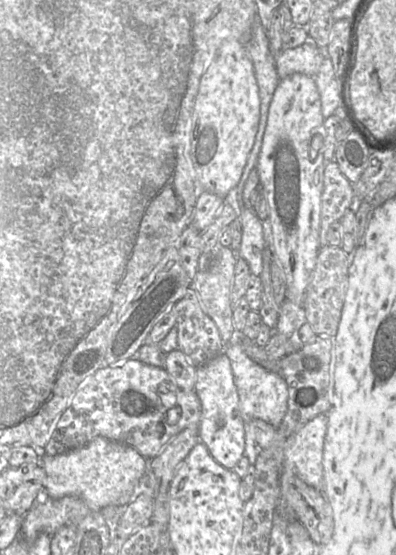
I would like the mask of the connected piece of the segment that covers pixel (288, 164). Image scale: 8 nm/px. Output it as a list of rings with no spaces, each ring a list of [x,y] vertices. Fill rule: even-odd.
[[[295,73],[280,79],[270,102],[262,146],[256,164],[261,190],[266,196],[269,207],[267,220],[271,225],[273,255],[285,275],[286,298],[296,304],[303,304],[306,286],[320,250],[320,211],[325,165],[322,150],[313,150],[310,140],[311,132],[323,126],[324,120],[314,77]]]

